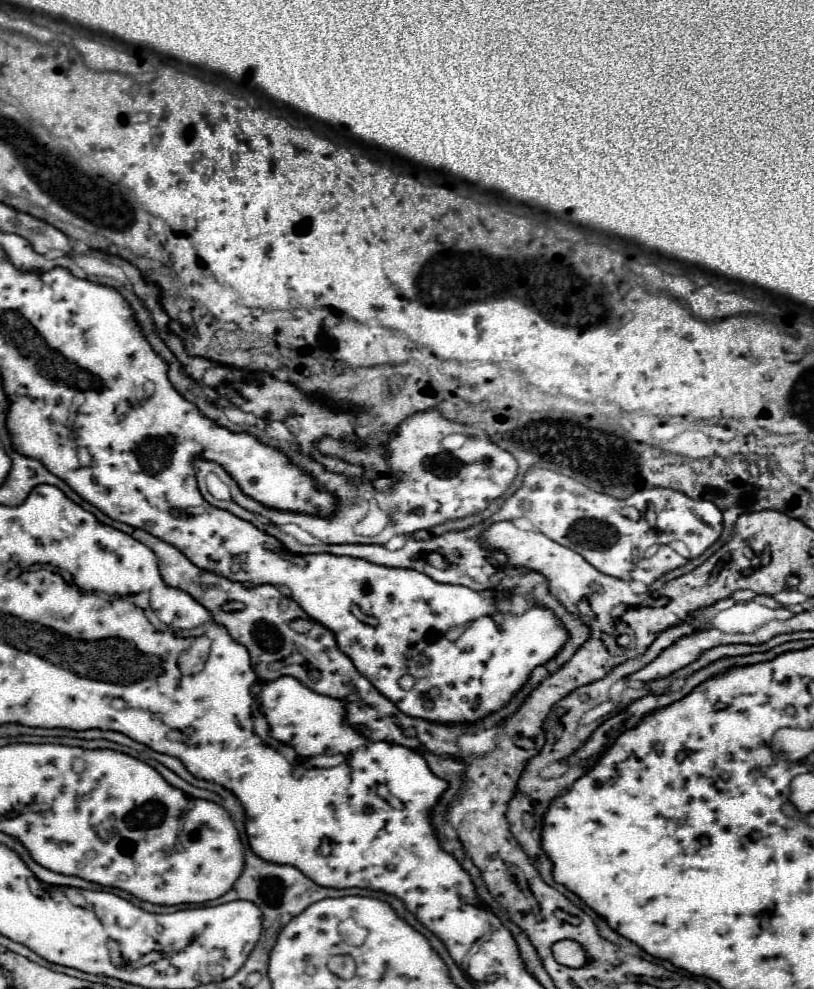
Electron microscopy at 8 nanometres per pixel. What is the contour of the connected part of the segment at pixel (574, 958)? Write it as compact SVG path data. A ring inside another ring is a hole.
M558 941L552 947L554 959L566 967L582 967L586 963L586 953L576 941Z

